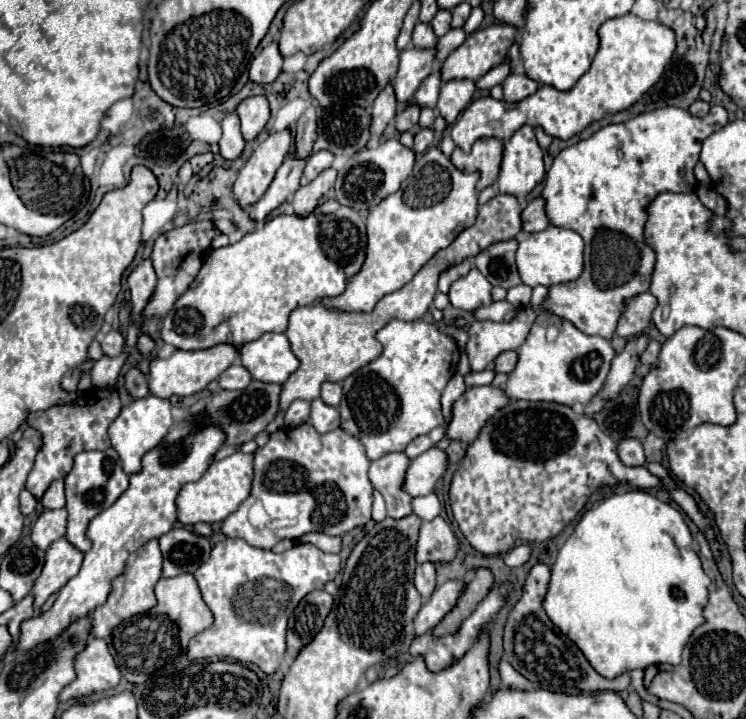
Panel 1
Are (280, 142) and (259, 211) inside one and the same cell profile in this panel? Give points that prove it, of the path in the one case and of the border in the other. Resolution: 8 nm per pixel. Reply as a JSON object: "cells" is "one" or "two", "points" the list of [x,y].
{"cells":"two","points":[[252,206],[264,196],[272,180],[274,180],[278,168],[284,163],[287,155],[292,152]]}

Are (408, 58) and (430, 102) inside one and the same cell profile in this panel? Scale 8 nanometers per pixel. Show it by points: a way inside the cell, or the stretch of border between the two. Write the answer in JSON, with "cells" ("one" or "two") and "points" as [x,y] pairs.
{"cells":"two","points":[[405,106],[405,103],[416,93],[420,84],[432,74],[437,65]]}

